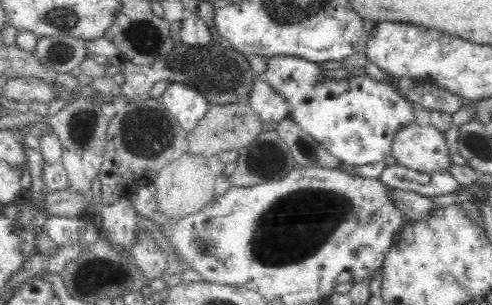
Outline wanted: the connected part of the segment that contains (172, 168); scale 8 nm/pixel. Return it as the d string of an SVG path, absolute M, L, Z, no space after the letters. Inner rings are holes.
M187 152L157 174L153 183L156 188L158 209L162 214L170 218L181 219L187 214L195 214L209 204L216 192L215 180L217 180L217 176L207 161L203 155L192 155ZM191 186L201 186L201 190L193 190Z

